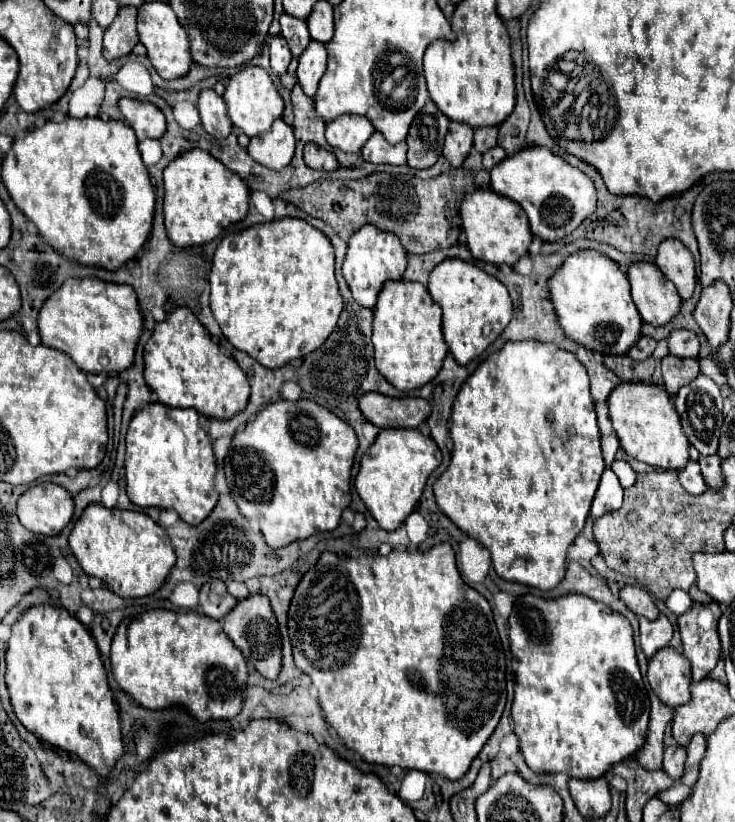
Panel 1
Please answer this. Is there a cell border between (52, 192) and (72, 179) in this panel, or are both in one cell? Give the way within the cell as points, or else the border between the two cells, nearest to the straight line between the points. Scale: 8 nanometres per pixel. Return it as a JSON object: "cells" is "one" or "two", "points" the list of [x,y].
{"cells":"one","points":[[66,187]]}

